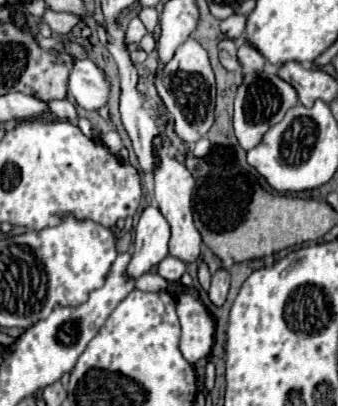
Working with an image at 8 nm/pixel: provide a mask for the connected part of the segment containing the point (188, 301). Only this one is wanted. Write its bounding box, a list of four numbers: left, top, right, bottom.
[177,293,215,363]

